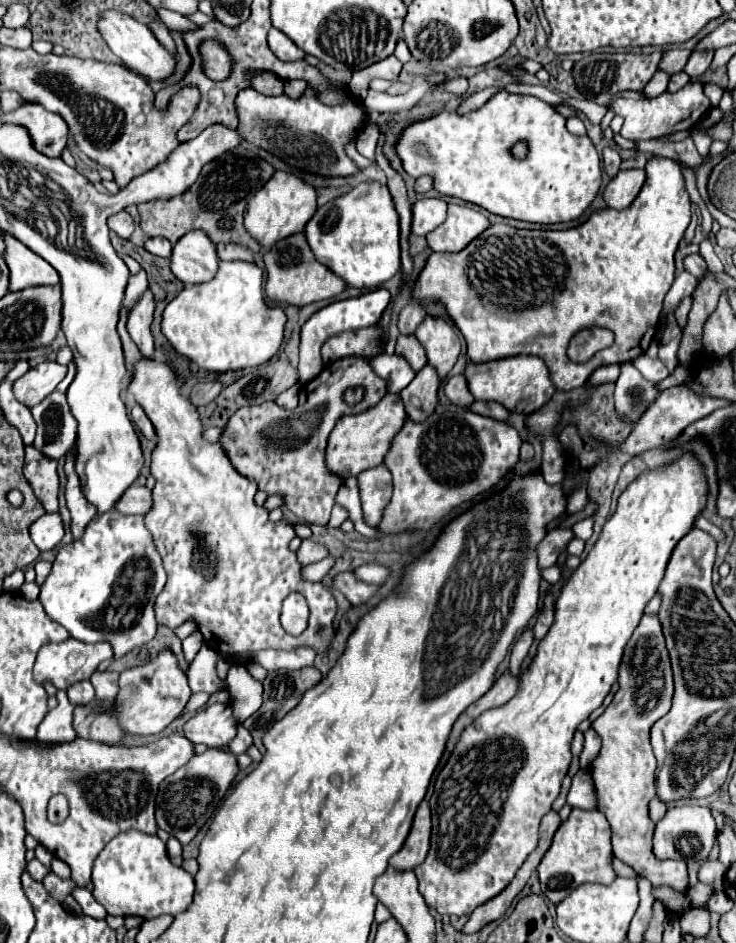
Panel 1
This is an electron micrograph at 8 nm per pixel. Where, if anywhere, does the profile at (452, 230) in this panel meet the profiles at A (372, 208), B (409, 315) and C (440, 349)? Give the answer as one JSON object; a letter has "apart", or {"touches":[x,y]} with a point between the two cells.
{"A":"apart","B":"apart","C":"apart"}

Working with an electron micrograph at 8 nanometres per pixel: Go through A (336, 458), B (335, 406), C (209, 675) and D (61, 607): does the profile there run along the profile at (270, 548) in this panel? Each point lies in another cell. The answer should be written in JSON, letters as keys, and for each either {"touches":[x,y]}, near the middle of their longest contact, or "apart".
{"A":"apart","B":{"touches":[235,468]},"C":{"touches":[211,648]},"D":{"touches":[162,564]}}

